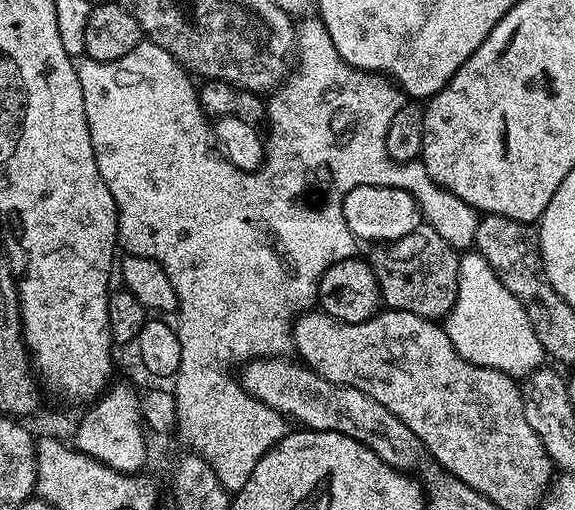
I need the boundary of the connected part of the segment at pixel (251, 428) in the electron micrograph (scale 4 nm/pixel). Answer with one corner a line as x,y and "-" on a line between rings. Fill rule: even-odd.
312,17
312,19
305,20
303,24
301,22
298,24
297,62
294,64
291,74
283,80
280,86
275,88
273,94
266,100
267,123
269,124
269,130
265,135
267,158
263,160
263,164
257,171
242,171
227,162
226,158
220,157
218,154
215,156
211,152
213,135
210,130
204,129
204,131
196,133
195,139
187,139
187,135
183,131
189,130
190,127
199,127
202,123
204,126
203,108
199,105
196,84
191,84
192,76
188,74
183,64
176,63
168,51
161,49
161,45
150,41
140,41
133,50
125,53
123,59
98,63
84,58
82,62
78,64
78,68
81,93
85,97
85,117
89,121
89,137
93,141
97,169
101,169
101,177
105,177
105,185
109,185
109,193
113,193
113,201
119,214
118,242
124,252
146,253
149,258
158,261
165,269
165,273
177,293
179,302
177,330
181,345
180,369
173,379
173,384
175,384
173,394
178,414
177,435
180,435
191,446
188,448
193,449
194,454
203,458
215,470
226,491
234,493
247,484
249,473
253,473
257,461
261,461
261,457
265,457
265,453
287,435
289,419
261,400
255,399
243,386
240,386
240,380
235,375
226,375
226,371
234,365
235,359
250,361
271,356
283,357
288,354
287,350
289,352
292,350
293,324
298,316
316,306
320,277
336,261
350,259
356,254
357,240
354,233
346,227
345,217
342,216
342,203
345,201
346,194
357,186
399,187
415,198
419,210
422,211
422,218
434,227
437,233
441,233
441,237
445,237
445,241
449,241
449,245
460,253
474,248
477,225
481,218
480,212
476,211
474,207
470,207
465,201
461,201
461,197
449,193
444,187
438,187
433,181
433,177
429,177
422,161
398,163
393,161
393,157
389,157
385,147
385,133
389,133
389,121
393,121
393,113
397,113
397,109
403,107
405,102
403,92
386,75
377,75
374,71
358,71
356,67
350,67
341,57
341,53
337,53
337,49
333,45
333,37
329,37
322,19
318,17
-
234,287
239,287
240,295
234,295
231,292

